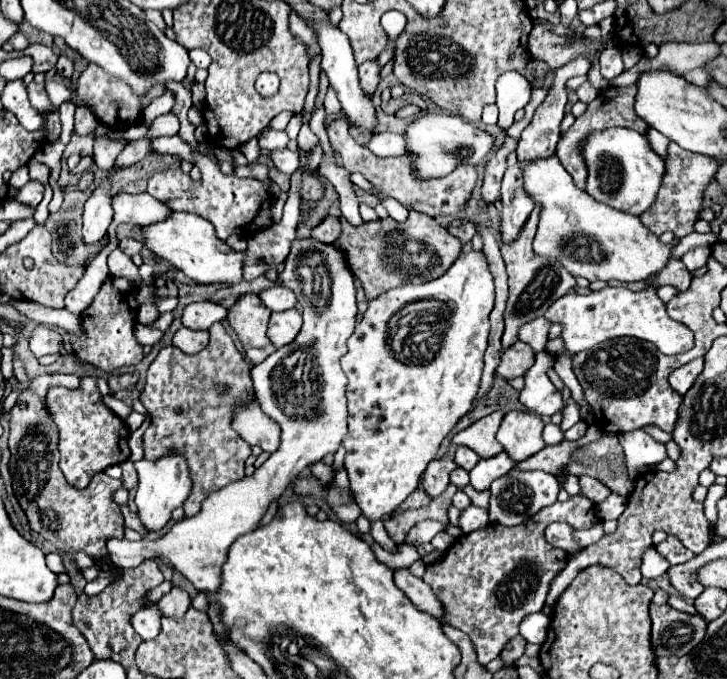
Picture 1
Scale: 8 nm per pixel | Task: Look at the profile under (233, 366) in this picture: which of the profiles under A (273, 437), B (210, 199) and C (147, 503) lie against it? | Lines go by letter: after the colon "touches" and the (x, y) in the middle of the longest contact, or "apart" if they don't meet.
A: touches (233, 418)
B: apart
C: touches (187, 465)

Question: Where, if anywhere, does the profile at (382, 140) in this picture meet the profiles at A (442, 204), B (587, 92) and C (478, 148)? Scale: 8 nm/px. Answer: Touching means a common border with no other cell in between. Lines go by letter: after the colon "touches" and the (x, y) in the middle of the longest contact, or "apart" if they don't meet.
A: touches (383, 157)
B: apart
C: touches (407, 142)

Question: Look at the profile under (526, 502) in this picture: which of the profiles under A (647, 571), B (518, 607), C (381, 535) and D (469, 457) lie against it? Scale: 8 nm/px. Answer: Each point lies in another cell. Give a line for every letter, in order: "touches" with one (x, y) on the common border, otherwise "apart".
A: apart
B: touches (525, 520)
C: apart
D: apart

